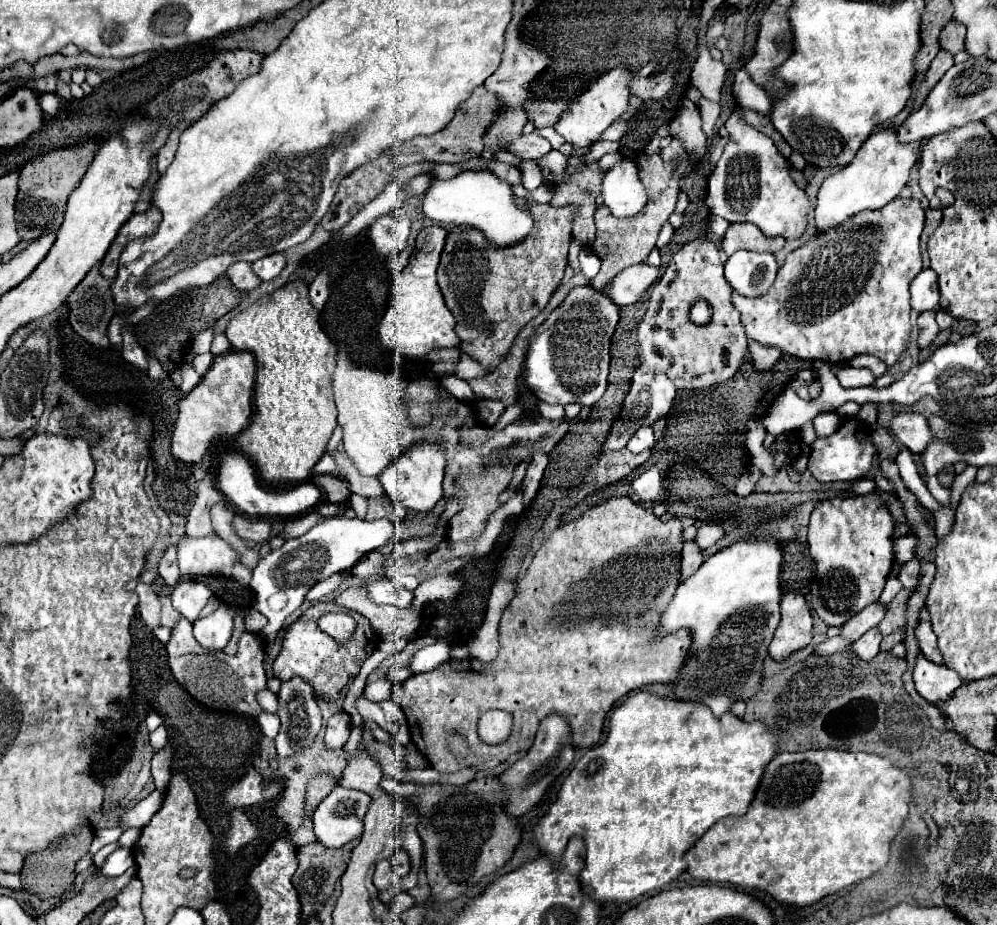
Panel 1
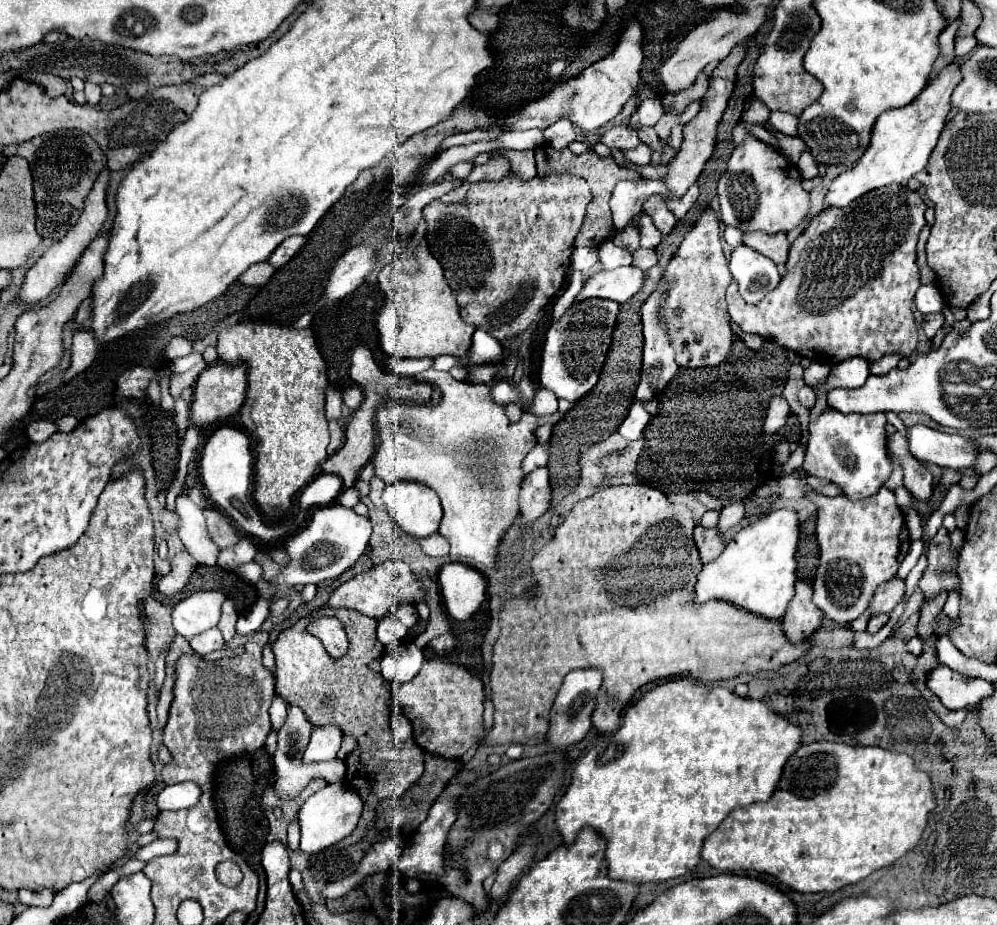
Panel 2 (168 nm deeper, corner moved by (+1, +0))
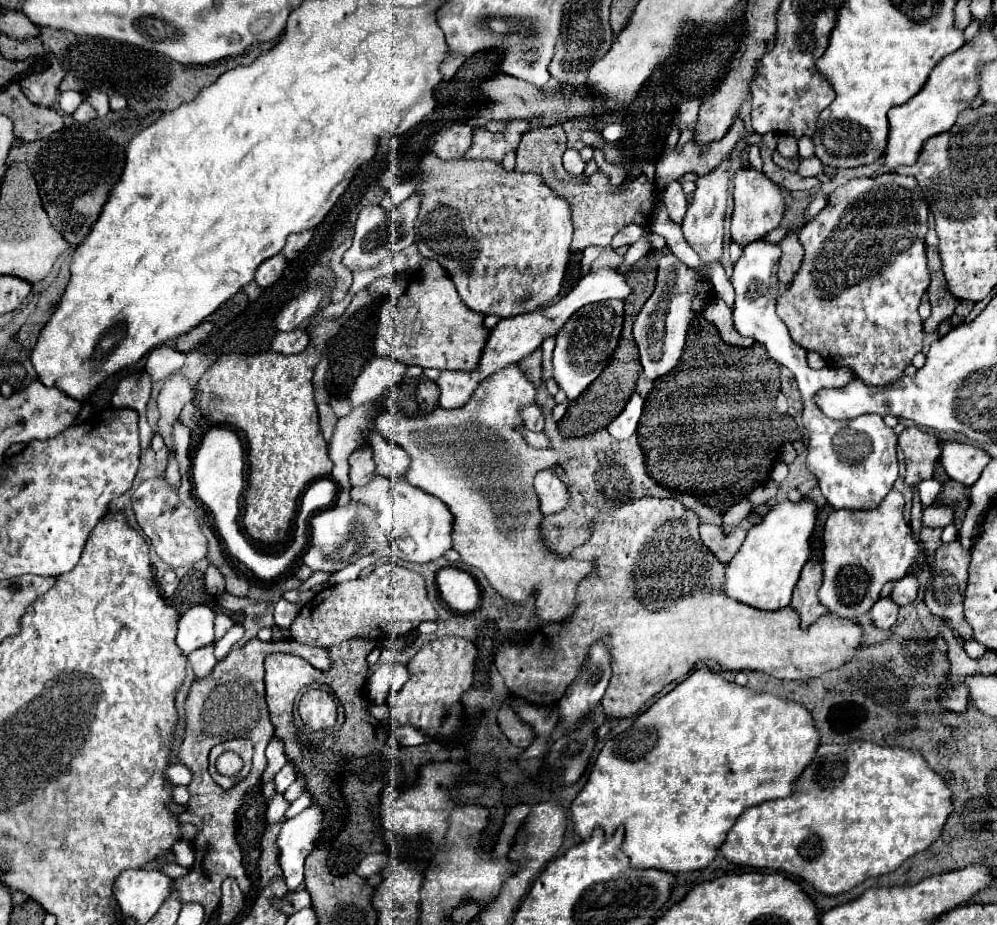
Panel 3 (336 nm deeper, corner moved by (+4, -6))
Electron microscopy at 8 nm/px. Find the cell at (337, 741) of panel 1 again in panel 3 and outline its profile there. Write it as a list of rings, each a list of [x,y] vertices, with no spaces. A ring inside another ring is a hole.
[[[287,763],[277,775],[275,775],[275,791],[277,793],[283,793],[293,781],[295,781],[295,775],[297,775],[297,769],[293,763]]]

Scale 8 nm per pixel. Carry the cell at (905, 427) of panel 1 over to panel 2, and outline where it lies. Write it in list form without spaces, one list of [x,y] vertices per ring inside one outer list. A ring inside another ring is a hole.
[[[910,425],[908,443],[910,453],[922,463],[966,469],[972,467],[972,461],[976,459],[974,441],[968,441],[962,435],[942,433],[926,425]]]

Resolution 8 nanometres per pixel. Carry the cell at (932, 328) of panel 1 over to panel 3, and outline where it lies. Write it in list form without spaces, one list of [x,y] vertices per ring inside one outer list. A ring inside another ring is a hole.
[[[927,247],[927,259],[929,259],[929,271],[931,271],[931,285],[927,289],[927,297],[931,303],[931,315],[923,321],[925,333],[937,331],[939,323],[955,313],[957,299],[949,293],[943,271],[941,271],[941,259],[935,247]]]

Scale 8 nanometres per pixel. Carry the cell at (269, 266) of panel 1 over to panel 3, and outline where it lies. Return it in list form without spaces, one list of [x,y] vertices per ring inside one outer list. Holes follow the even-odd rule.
[[[305,231],[305,233],[295,233],[295,235],[289,235],[287,239],[287,245],[283,247],[283,253],[287,259],[293,259],[299,251],[303,251],[309,241],[313,239],[313,231]]]

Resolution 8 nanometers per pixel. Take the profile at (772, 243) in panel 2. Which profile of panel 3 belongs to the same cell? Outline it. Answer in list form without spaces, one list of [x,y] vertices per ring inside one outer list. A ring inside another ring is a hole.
[[[789,233],[781,241],[781,249],[783,249],[783,257],[781,257],[781,267],[779,267],[779,281],[789,285],[803,261],[803,245],[799,243],[797,233]]]

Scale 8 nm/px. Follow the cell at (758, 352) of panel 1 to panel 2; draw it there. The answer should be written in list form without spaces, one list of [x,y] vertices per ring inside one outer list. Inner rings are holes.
[[[732,323],[732,331],[734,331],[742,341],[744,341],[744,345],[746,345],[746,347],[750,347],[750,349],[762,349],[764,339],[762,339],[760,335],[748,335],[748,333],[740,331],[740,327],[738,327],[738,325],[734,325],[734,323]]]

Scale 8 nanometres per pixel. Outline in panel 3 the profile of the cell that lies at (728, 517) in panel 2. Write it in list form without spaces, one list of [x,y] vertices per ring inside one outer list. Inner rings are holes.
[[[769,481],[769,485],[761,485],[761,487],[757,487],[757,491],[749,493],[747,497],[753,501],[753,507],[757,507],[757,505],[763,505],[763,503],[771,501],[771,499],[775,497],[777,489],[779,489],[779,485],[777,485],[775,481]]]

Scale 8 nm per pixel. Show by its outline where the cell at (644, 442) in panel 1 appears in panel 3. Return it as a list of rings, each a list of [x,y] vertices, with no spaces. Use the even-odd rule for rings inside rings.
[[[633,395],[629,399],[629,403],[625,405],[625,409],[613,419],[613,423],[607,425],[607,431],[615,437],[615,439],[627,439],[635,433],[639,417],[643,413],[643,397],[641,395]]]

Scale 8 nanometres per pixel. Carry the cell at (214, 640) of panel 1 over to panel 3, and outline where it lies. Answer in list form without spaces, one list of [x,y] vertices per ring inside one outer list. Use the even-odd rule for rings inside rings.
[[[213,645],[205,647],[203,651],[193,651],[191,655],[187,655],[191,667],[193,667],[193,673],[195,673],[195,679],[205,679],[207,675],[211,675],[217,659],[213,655]]]

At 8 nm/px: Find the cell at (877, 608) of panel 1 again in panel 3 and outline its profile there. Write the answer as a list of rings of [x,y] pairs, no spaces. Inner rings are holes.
[[[905,575],[903,579],[899,579],[895,583],[895,589],[893,589],[891,597],[893,597],[893,601],[899,607],[903,607],[903,605],[913,603],[915,597],[917,597],[917,593],[919,593],[919,581],[917,581],[917,577],[915,575]]]

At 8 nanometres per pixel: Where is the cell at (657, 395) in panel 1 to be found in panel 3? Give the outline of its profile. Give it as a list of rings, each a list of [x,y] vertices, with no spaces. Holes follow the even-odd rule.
[[[667,253],[659,259],[657,269],[657,287],[639,311],[633,325],[633,339],[639,349],[639,361],[647,379],[657,379],[671,371],[685,347],[685,337],[689,321],[693,317],[693,299],[697,297],[697,273],[681,263],[673,253]]]

